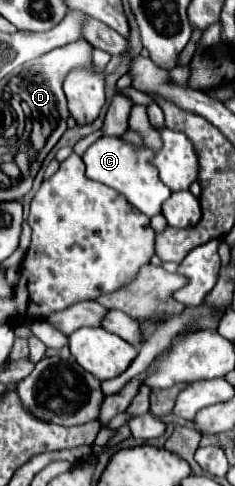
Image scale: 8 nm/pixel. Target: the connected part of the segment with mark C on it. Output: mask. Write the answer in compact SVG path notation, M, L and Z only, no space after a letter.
M100 138L96 140L86 154L82 156L86 164L86 176L92 180L98 180L106 186L112 186L118 190L126 200L136 206L142 214L146 216L156 216L162 214L162 204L170 198L170 188L162 184L162 180L156 176L156 168L148 164L148 152L132 152L128 144L124 144L122 138Z

